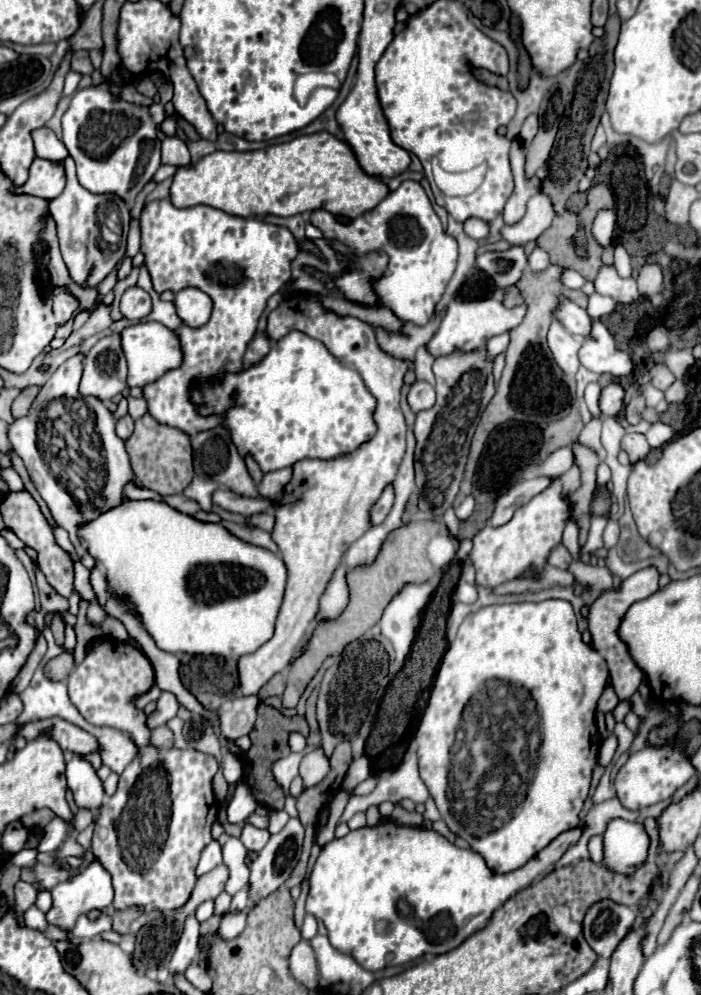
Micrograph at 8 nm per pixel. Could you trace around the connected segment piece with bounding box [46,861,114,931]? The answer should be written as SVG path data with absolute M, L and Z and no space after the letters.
M94 861L86 869L78 871L78 875L74 875L72 879L68 879L52 889L52 907L46 913L46 919L50 925L60 927L62 931L72 931L80 915L86 915L94 907L110 907L112 897L114 897L114 889L112 889L108 871L98 861Z

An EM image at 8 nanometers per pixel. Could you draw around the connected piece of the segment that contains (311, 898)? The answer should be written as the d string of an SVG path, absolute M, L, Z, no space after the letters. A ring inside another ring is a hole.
M386 817L376 827L366 825L354 829L346 837L334 839L322 847L314 871L310 873L306 913L314 915L318 921L326 925L330 945L336 951L350 955L366 971L382 971L386 967L404 965L428 953L448 953L460 947L470 935L484 929L492 919L492 913L500 905L504 905L514 893L528 887L540 875L550 871L550 867L556 865L560 857L572 845L578 843L580 835L580 827L568 829L562 835L558 835L550 845L546 845L536 857L532 857L524 867L506 875L496 875L486 867L484 859L476 851L456 847L434 829L406 827ZM378 921L384 921L390 929L376 929Z

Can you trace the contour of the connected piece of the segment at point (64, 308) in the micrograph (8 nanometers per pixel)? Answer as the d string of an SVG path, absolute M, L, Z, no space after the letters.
M52 287L52 297L54 297L54 303L52 303L52 309L56 313L56 321L58 325L66 323L68 319L72 319L72 315L76 313L76 299L72 295L68 295L64 289L60 287Z

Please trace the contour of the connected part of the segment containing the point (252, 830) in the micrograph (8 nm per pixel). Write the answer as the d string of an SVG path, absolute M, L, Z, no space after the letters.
M244 825L244 827L242 827L240 841L244 843L244 847L246 847L248 851L258 853L258 851L268 843L268 839L270 839L268 829L256 829L256 827L252 827L252 825Z

